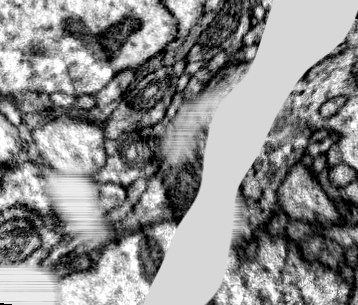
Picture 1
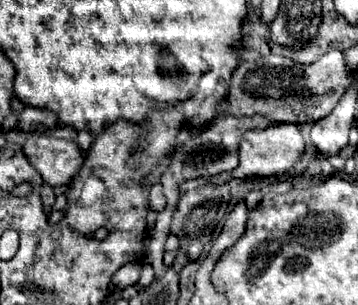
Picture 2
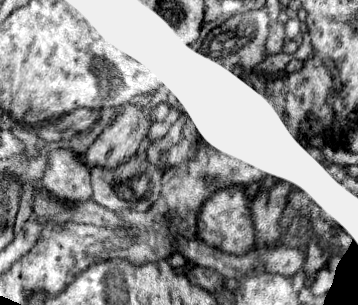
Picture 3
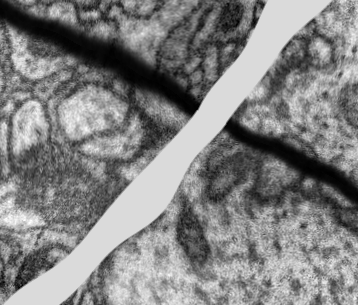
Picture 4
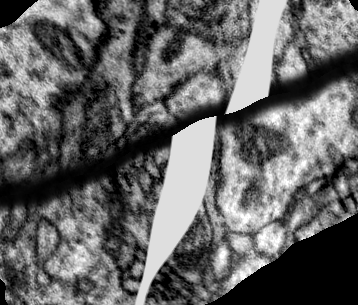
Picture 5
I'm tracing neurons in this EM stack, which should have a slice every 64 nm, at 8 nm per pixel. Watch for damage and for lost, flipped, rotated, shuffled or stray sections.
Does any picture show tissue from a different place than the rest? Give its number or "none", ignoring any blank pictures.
none

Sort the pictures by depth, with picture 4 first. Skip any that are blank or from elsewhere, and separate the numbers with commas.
4, 2, 1, 5, 3

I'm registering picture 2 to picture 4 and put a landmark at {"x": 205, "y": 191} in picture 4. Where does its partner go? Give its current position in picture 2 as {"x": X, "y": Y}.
{"x": 171, "y": 124}

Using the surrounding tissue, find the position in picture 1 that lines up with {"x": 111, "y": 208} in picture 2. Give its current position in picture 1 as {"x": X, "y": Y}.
{"x": 271, "y": 141}

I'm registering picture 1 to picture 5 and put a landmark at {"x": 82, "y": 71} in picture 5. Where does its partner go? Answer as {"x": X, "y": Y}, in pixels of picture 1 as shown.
{"x": 154, "y": 241}

